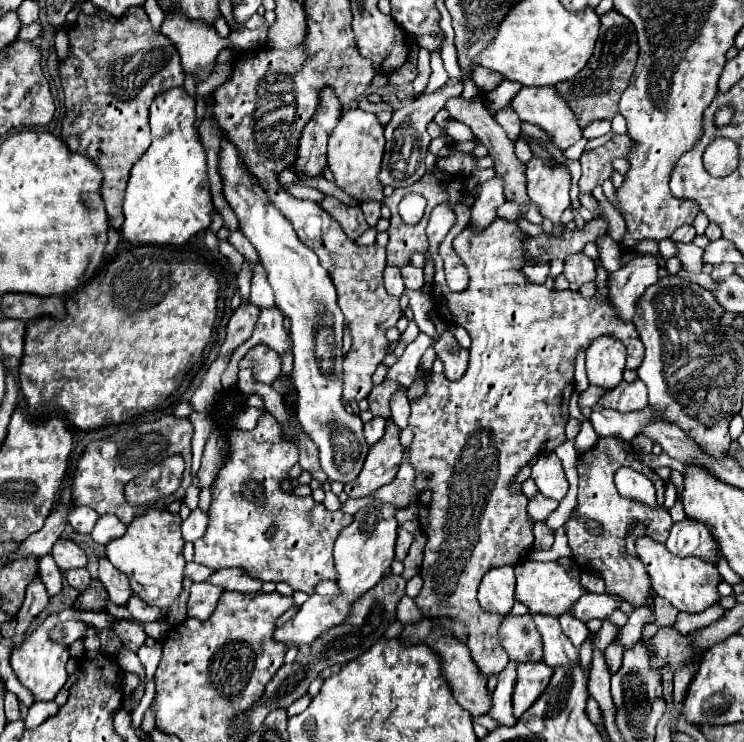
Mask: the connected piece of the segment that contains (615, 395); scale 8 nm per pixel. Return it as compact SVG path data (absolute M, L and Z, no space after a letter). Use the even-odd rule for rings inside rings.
M642 380L622 382L614 390L608 390L600 400L604 408L612 408L618 412L634 412L648 406L646 400L646 384Z

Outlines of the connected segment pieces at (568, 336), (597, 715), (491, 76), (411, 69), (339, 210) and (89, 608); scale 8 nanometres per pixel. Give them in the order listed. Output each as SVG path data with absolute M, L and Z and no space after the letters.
M500 218L480 234L464 228L464 232L454 240L454 250L464 260L470 274L470 284L462 292L452 292L448 288L442 258L438 254L430 254L436 268L432 286L436 312L444 322L458 324L468 330L472 340L470 364L464 376L454 384L448 384L444 374L428 374L426 394L410 402L412 412L408 420L414 430L410 462L416 470L430 472L430 492L418 498L420 526L428 534L428 544L424 548L424 564L420 570L424 588L414 602L428 618L456 618L466 624L466 646L470 648L472 660L484 678L490 674L500 674L510 658L504 648L500 648L496 636L502 616L484 612L478 604L476 592L488 570L498 566L516 566L532 550L534 520L526 512L528 498L522 494L522 490L512 492L510 486L520 468L524 468L534 456L554 452L554 448L566 440L564 426L570 418L568 402L574 392L574 364L578 350L586 350L592 340L600 336L614 336L628 350L628 368L638 368L644 360L644 344L636 326L620 324L620 320L612 316L608 302L596 302L596 298L586 300L580 292L556 292L548 290L544 284L528 282L528 278L518 270L518 266L524 262L524 238L526 234L520 232L516 222L506 222Z
M588 700L588 706L586 706L586 712L588 712L588 718L594 722L594 726L602 726L604 722L602 722L602 712L600 712L600 706L598 706L598 702L594 702L594 700Z
M476 68L472 80L478 84L478 88L480 88L482 92L490 92L490 90L494 90L494 86L498 86L504 78L502 78L500 74L496 74L496 72L488 72L486 68Z
M406 62L404 68L400 68L398 72L394 72L392 76L388 76L388 82L392 85L402 85L412 83L417 77L417 64L412 64L412 62Z
M328 196L328 198L322 202L322 206L324 206L324 210L326 210L328 214L332 214L332 216L340 222L344 234L346 234L348 238L352 238L352 240L356 240L358 236L362 236L362 234L370 228L370 226L366 224L366 220L364 220L364 214L362 214L360 206L346 206L346 204L338 202L338 200L332 198L332 196Z
M94 578L92 580L92 588L84 590L78 598L76 604L72 606L74 610L80 612L104 612L106 610L106 602L108 602L108 592L104 590L104 586Z

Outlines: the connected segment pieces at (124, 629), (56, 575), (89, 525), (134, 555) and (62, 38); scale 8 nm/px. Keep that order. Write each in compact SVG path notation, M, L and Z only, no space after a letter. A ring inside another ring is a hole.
M115 619L112 628L118 636L123 636L125 640L129 640L127 647L134 652L138 651L147 637L142 625L135 621Z
M50 554L44 556L44 558L40 558L38 576L44 582L44 586L46 586L46 590L48 590L50 596L54 596L54 594L58 594L62 590L62 572L56 566L56 562L52 560Z
M76 506L68 516L68 522L72 524L72 528L80 534L90 534L96 520L98 520L98 514L88 506Z
M146 508L144 514L130 522L128 532L122 538L112 540L106 546L108 560L128 576L134 594L144 602L164 610L178 598L184 580L186 560L182 556L184 538L180 534L180 524L182 518L178 514L160 508Z
M66 30L56 32L56 54L60 60L64 60L68 56L68 34L66 34Z

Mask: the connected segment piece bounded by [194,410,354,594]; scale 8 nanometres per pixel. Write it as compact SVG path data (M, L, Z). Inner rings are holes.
M266 410L260 417L257 426L250 432L242 432L230 428L228 432L230 452L220 468L212 492L214 500L208 510L210 522L206 534L194 542L194 562L210 568L212 572L222 568L242 568L248 576L260 578L262 582L286 582L294 590L314 594L314 588L322 580L336 580L332 546L348 524L352 524L352 516L344 512L330 512L324 504L317 504L313 498L298 498L296 494L286 494L280 488L280 480L286 478L288 470L298 462L296 446L282 438L282 428L272 414ZM276 528L276 532L268 538L266 530Z

